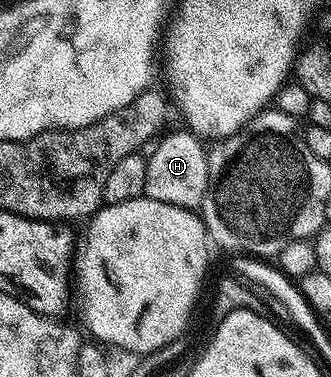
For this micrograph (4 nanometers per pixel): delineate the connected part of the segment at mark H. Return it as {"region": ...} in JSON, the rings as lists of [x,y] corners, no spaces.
{"region":[[[188,129],[180,130],[173,131],[170,135],[163,136],[164,134],[162,134],[156,140],[156,143],[158,142],[157,148],[151,153],[148,152],[145,160],[147,185],[145,186],[144,198],[167,201],[167,205],[197,209],[200,208],[207,193],[211,159],[207,154],[206,144],[198,136]]]}

